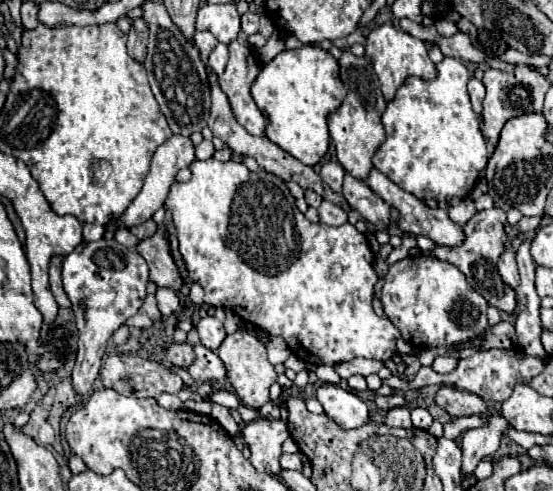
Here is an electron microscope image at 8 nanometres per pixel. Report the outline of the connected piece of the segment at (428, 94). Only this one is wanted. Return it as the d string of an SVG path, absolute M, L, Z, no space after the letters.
M443 58L443 62L437 64L437 72L439 76L435 80L407 78L405 84L397 90L395 100L387 104L387 110L383 114L387 140L375 152L373 166L405 192L417 198L433 196L437 202L441 202L445 198L467 198L469 192L475 188L481 172L485 170L489 154L485 138L479 130L479 118L469 102L467 94L469 72L465 64L461 64L455 58Z

